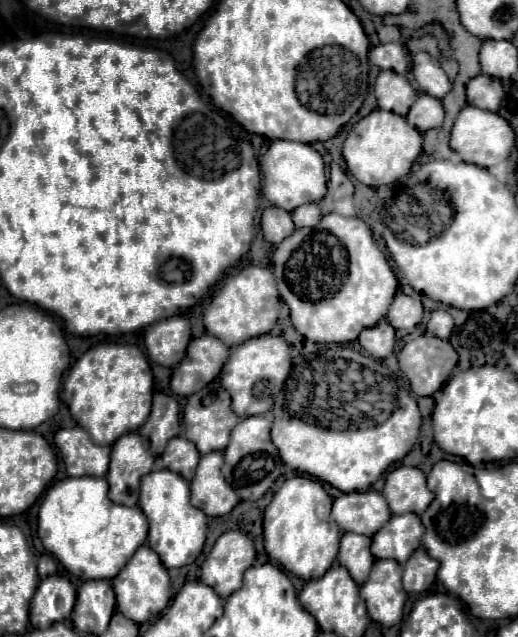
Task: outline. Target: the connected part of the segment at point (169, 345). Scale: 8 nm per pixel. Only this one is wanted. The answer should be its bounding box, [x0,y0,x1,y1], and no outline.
[145,316,191,368]

